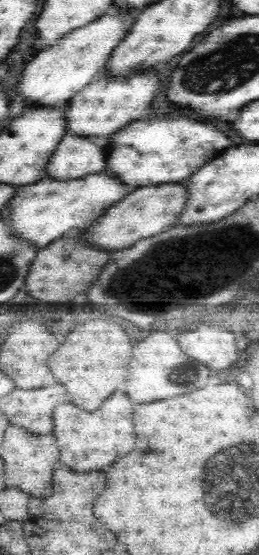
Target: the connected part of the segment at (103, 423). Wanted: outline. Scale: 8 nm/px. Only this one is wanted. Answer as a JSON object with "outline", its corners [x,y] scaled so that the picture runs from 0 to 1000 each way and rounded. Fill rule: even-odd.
{"outline":[[[436,708],[375,741],[320,741],[282,726],[220,730],[205,741],[205,784],[228,802],[232,840],[274,843],[286,850],[398,847],[444,827],[498,816],[521,802],[514,777],[514,733],[490,712]]]}

